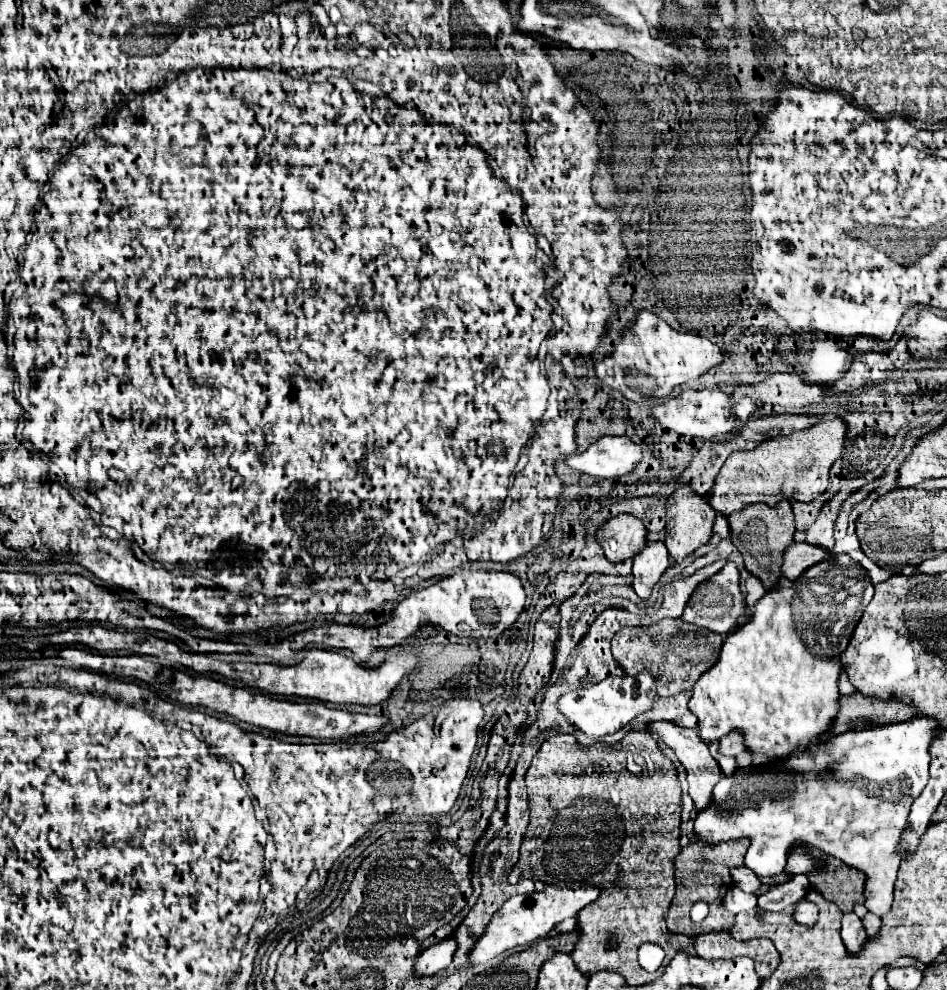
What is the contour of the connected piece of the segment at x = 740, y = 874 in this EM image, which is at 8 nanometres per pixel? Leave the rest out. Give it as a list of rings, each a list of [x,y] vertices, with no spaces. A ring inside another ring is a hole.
[[[748,867],[732,869],[732,879],[734,879],[734,885],[740,887],[742,891],[746,891],[746,893],[754,893],[762,887],[758,875],[752,873],[752,869],[748,869]]]

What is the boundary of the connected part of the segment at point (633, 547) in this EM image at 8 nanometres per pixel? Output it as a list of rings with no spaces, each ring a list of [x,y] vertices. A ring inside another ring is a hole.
[[[620,513],[600,525],[596,541],[604,549],[606,559],[618,563],[624,559],[632,559],[644,547],[646,533],[648,531],[638,517]]]

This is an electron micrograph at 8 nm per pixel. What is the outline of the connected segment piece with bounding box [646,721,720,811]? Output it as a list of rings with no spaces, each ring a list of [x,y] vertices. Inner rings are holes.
[[[654,721],[654,723],[648,723],[646,729],[650,733],[656,733],[664,743],[666,747],[670,747],[678,761],[684,765],[686,773],[688,773],[688,785],[690,785],[690,797],[694,799],[696,803],[696,809],[706,809],[712,801],[712,789],[714,785],[718,783],[720,779],[720,767],[716,763],[716,759],[708,753],[708,747],[702,743],[700,735],[694,731],[694,729],[686,729],[686,727],[680,727],[676,723],[670,723],[670,721]]]

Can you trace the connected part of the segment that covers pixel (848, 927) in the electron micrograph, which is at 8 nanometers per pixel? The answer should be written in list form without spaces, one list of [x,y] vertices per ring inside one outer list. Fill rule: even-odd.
[[[846,913],[842,917],[842,939],[850,953],[858,953],[862,943],[866,941],[866,929],[856,913]]]

